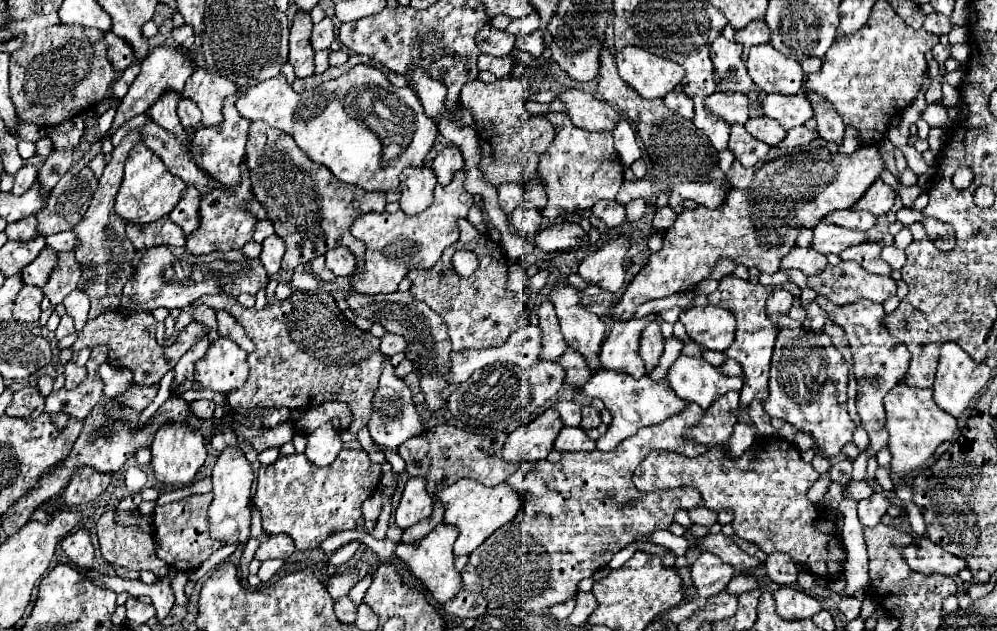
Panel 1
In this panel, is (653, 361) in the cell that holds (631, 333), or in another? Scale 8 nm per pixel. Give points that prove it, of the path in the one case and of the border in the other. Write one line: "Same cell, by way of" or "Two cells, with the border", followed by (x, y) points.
Two cells, with the border (646, 374), (645, 362), (639, 353), (640, 340), (647, 325), (651, 323), (660, 324)

